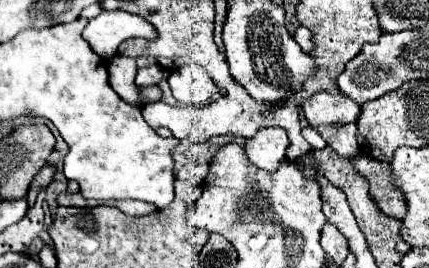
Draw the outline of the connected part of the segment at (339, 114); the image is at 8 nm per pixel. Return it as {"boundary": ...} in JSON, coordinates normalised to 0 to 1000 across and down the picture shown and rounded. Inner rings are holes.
{"boundary":[[[739,347],[706,384],[706,422],[725,474],[762,474],[776,459],[818,459],[832,451],[841,407],[804,354]]]}

